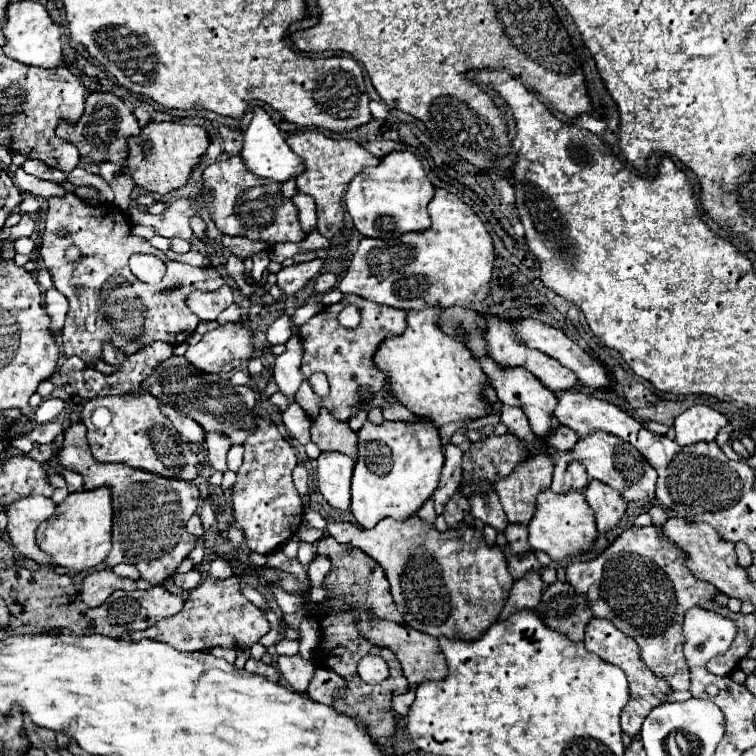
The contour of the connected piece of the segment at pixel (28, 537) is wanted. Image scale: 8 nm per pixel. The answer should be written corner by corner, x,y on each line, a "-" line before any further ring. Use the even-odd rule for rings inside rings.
28,495
22,497
20,501
14,501
12,505
4,507
6,515
8,515
8,535
12,539
12,545
28,559
38,561
40,565
50,565
52,559
36,545
34,533
36,527
52,517
56,505
50,497
44,495

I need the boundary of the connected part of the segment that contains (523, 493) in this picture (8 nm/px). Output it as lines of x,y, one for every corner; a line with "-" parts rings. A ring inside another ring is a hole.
534,453
512,477
496,481
496,493
508,515
508,521
516,525
528,525
536,511
536,497
550,489
552,483
552,455

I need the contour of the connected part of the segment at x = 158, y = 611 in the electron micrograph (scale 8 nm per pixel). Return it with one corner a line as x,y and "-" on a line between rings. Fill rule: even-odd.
156,585
148,589
148,593
138,591
138,607
144,611
142,617
146,615
146,621
150,619
150,627
152,627
156,621
180,613
184,607
184,599
178,595
170,595
164,587
-
148,609
150,609
150,615
148,615

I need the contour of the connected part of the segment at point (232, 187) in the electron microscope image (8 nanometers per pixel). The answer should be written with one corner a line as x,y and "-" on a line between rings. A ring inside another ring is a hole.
228,157
216,161
204,169
202,191
204,203
214,225
224,235
240,235
250,241
264,241
268,245
284,241
302,241
306,235
298,223
296,205
282,195
282,187
276,181
256,177
246,169
242,157

